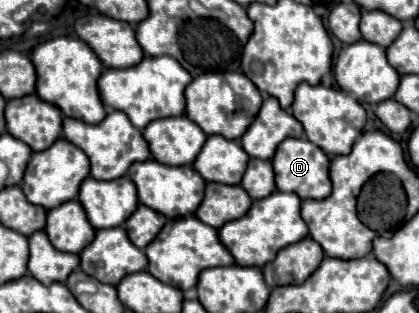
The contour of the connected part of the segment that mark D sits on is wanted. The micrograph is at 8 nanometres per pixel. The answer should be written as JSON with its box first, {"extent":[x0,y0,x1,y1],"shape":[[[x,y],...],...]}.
{"extent":[271,139,331,199],"shape":[[[285,139],[283,143],[279,143],[271,163],[273,163],[273,171],[275,171],[277,191],[295,193],[301,199],[325,199],[331,193],[329,157],[311,141],[307,141],[307,139]]]}

